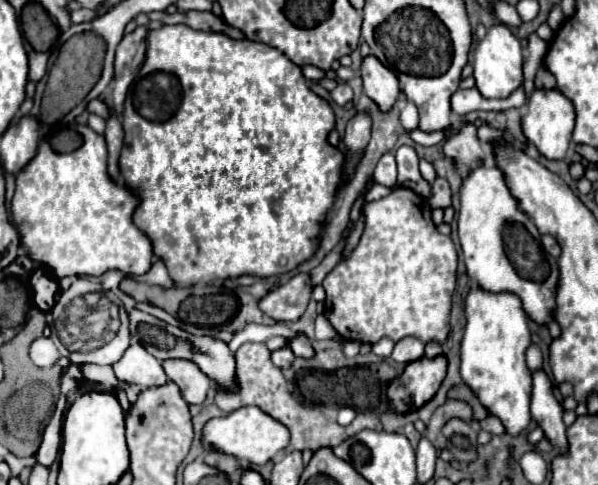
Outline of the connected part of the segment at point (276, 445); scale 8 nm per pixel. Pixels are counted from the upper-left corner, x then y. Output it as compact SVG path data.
M245 406L245 408L231 412L229 416L213 418L207 422L203 430L203 440L209 442L213 448L225 454L231 454L239 460L247 460L249 464L265 464L273 460L279 452L287 448L289 438L291 438L289 428L257 406Z

